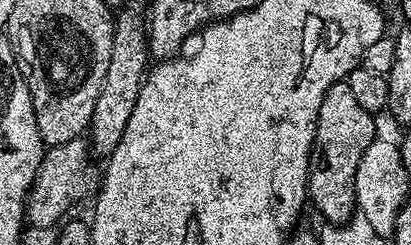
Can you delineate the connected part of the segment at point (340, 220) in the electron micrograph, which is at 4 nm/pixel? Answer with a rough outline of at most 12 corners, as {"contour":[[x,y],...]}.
{"contour":[[346,82],[321,98],[307,173],[328,225],[356,215],[376,117]]}

